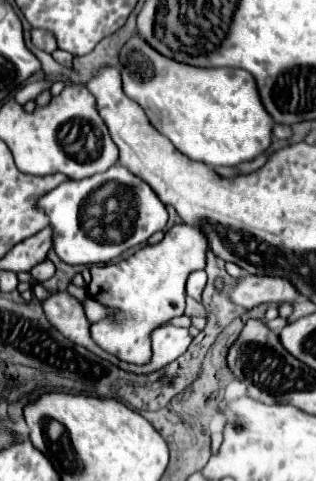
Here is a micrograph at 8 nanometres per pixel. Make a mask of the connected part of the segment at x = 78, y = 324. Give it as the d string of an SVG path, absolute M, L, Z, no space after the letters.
M58 292L58 294L50 296L48 300L44 300L42 308L44 308L44 314L50 320L50 324L54 324L54 328L58 328L58 332L62 332L68 340L88 348L90 352L98 354L104 360L110 360L112 364L118 364L114 356L104 352L92 340L90 335L91 323L86 320L84 310L74 296L70 296L68 292Z

